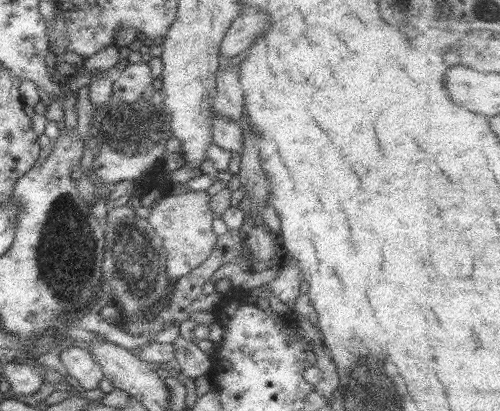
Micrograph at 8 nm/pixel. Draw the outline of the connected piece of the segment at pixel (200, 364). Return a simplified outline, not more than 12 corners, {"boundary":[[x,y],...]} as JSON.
{"boundary":[[178,335],[174,365],[182,378],[205,375],[212,363],[208,352]]}

